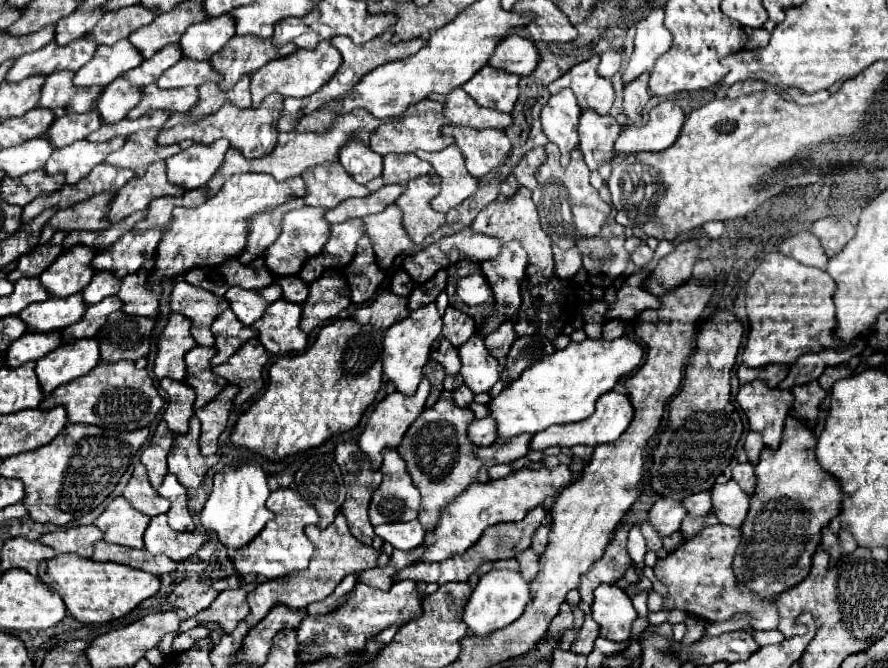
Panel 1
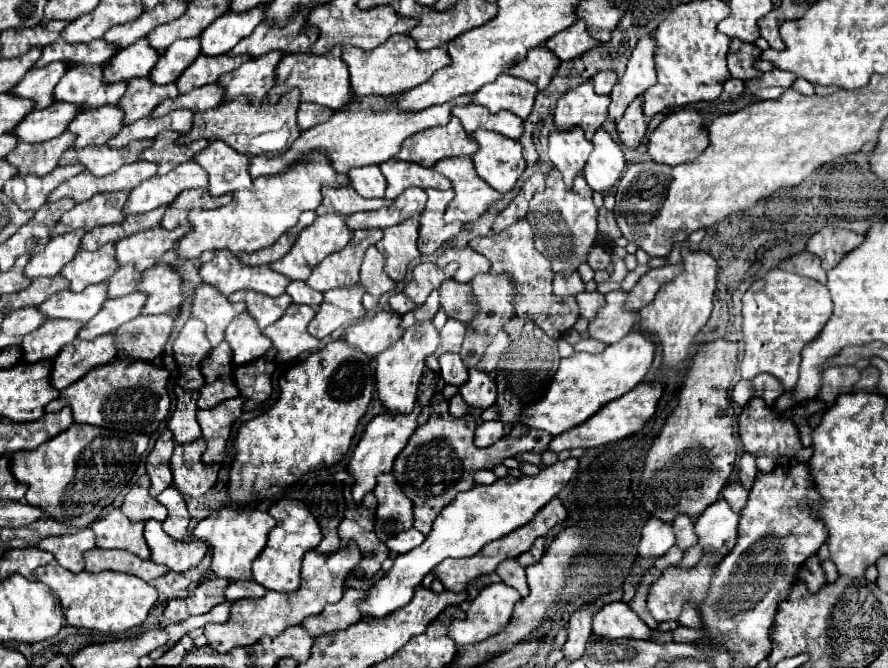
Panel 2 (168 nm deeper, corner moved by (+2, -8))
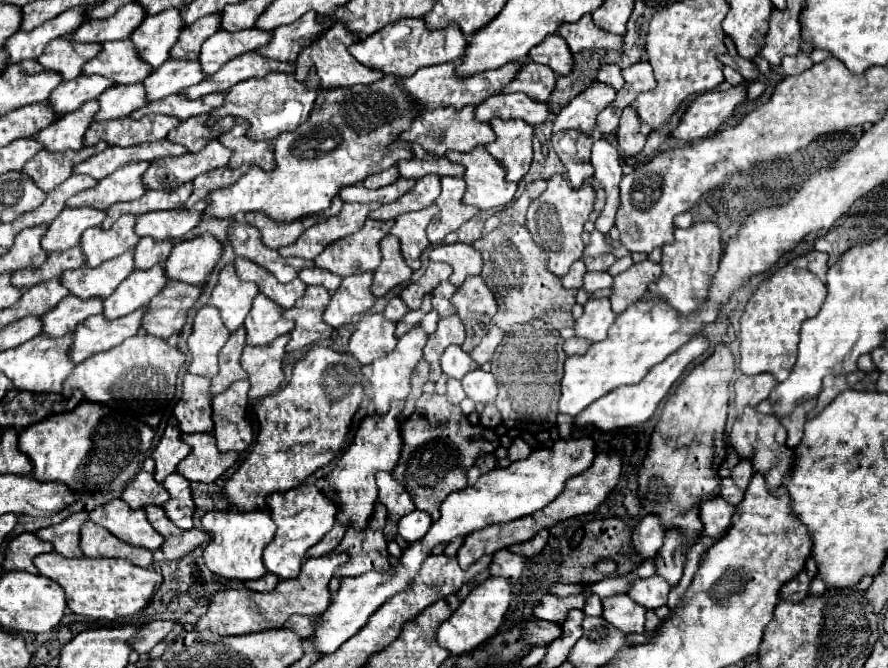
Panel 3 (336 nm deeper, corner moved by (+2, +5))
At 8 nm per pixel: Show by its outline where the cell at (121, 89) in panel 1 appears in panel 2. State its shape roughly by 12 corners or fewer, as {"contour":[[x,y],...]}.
{"contour":[[130,79],[116,103],[124,125],[146,115],[164,99],[178,97],[174,83]]}

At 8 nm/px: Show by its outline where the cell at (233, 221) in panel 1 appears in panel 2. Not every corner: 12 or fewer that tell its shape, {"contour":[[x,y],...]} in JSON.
{"contour":[[326,159],[254,179],[218,209],[192,209],[174,251],[252,253],[350,185]]}

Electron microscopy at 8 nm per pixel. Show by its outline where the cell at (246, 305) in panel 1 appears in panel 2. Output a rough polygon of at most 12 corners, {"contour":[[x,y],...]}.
{"contour":[[236,291],[228,299],[246,303],[246,313],[264,329],[280,319],[290,295],[272,299]]}

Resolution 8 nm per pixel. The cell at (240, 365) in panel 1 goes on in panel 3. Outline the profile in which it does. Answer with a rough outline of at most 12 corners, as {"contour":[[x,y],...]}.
{"contour":[[290,336],[268,346],[246,346],[242,368],[248,372],[250,398],[280,388],[282,360]]}

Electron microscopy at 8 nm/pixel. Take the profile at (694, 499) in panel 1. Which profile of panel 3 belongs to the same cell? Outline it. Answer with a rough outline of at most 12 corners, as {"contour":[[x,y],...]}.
{"contour":[[668,530],[654,562],[656,574],[674,588],[686,552],[682,534]]}

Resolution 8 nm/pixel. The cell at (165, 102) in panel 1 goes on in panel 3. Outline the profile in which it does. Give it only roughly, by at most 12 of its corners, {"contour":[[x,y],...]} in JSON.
{"contour":[[246,52],[216,72],[222,92],[270,72],[294,72],[294,62],[278,62]]}

